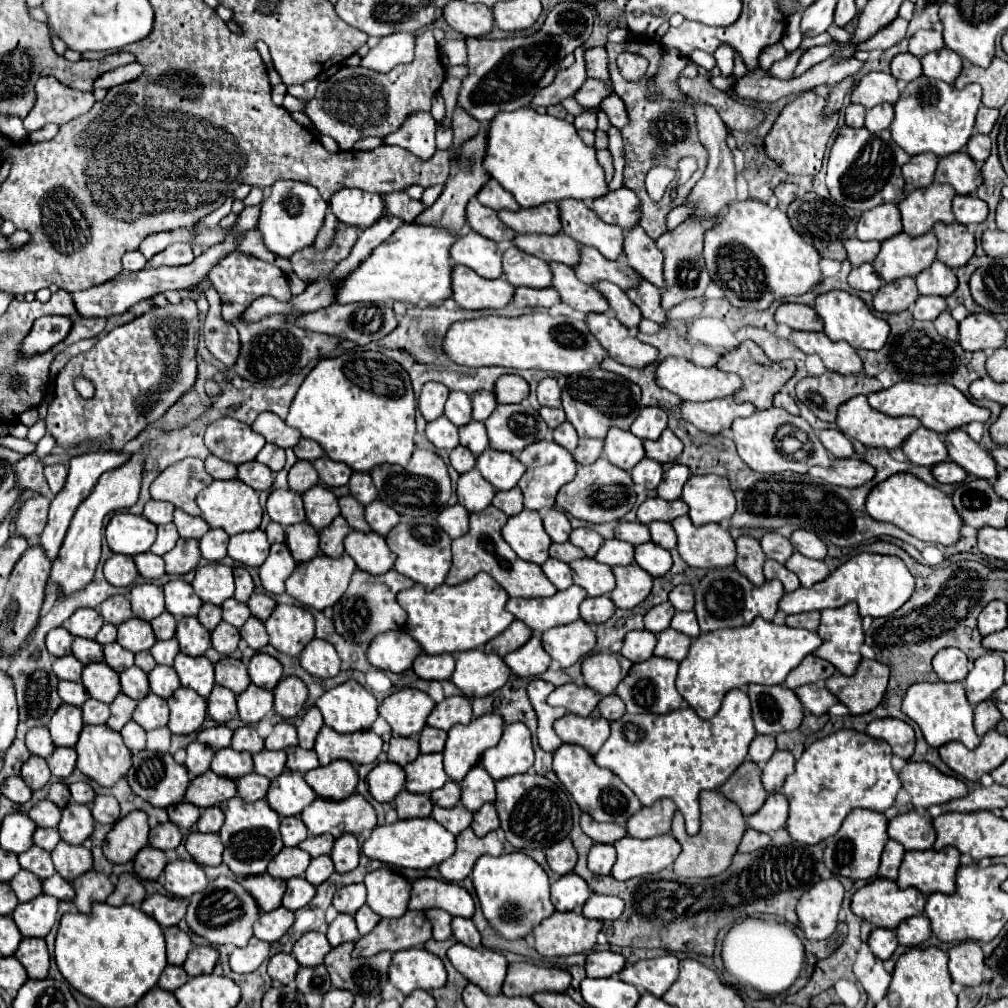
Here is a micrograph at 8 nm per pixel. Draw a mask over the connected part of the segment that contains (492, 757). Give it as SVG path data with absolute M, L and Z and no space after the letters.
M522 722L504 726L500 742L482 754L482 766L494 780L524 774L532 764L534 764L532 736Z

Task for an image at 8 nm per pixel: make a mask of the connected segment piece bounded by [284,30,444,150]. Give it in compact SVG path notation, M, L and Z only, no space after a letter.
M424 30L416 38L416 54L410 64L398 64L390 72L382 74L364 66L344 66L332 78L326 80L326 96L312 100L298 100L290 94L284 98L288 112L300 110L308 114L314 128L320 134L334 138L340 150L350 150L356 140L366 136L384 138L400 128L406 114L416 110L430 110L430 98L444 82L444 66L440 60L438 44L430 30Z

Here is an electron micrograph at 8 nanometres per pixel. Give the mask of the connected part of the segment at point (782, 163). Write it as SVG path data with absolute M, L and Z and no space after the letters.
M800 92L792 102L784 106L776 118L772 130L764 138L764 150L770 160L774 160L786 174L792 176L816 176L824 162L824 150L828 136L836 128L838 112L824 114L826 100L814 92Z

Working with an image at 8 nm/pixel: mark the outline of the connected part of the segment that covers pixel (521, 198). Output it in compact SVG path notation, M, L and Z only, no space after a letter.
M518 108L512 112L498 112L488 122L488 140L486 140L486 156L484 156L484 168L486 172L508 190L516 202L522 208L540 206L544 202L558 202L564 198L576 198L576 200L592 200L604 190L608 190L604 180L604 170L596 162L596 150L586 146L582 138L578 136L574 124L566 120L558 120L550 114L538 114L532 108Z

